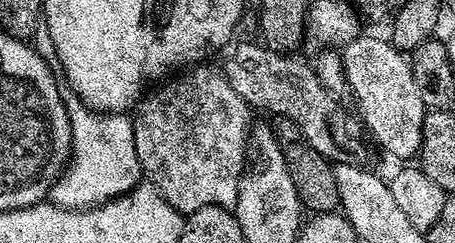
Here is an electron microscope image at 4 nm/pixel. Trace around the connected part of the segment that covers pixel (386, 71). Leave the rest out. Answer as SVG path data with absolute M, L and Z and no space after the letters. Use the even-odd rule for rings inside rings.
M362 33L357 40L343 47L345 81L348 90L357 98L357 109L373 139L389 155L401 161L418 154L423 141L423 121L427 110L419 89L415 89L415 77L409 68L409 59L393 46L388 38L376 39Z

